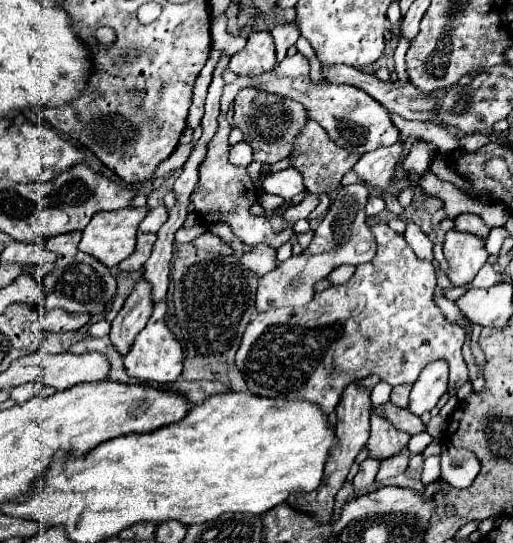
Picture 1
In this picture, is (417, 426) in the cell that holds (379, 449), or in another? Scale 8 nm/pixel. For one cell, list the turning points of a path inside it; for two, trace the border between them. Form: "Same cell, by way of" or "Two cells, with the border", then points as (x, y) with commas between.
Two cells, with the border (371, 413), (382, 415), (398, 430), (403, 430), (411, 435)

